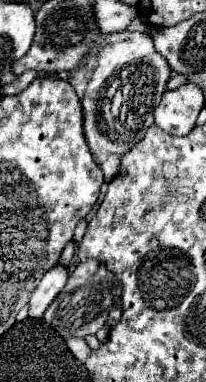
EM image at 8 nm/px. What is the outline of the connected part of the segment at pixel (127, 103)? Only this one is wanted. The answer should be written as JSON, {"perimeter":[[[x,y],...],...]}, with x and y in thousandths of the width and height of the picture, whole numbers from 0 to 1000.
{"perimeter":[[[694,84],[510,89],[451,131],[461,136],[345,188],[335,220],[364,230],[403,277],[413,356],[451,414],[490,435],[510,471],[539,471],[578,450],[587,408],[626,398],[743,325],[743,288],[801,241],[811,188],[830,178],[752,131],[733,94]]]}

